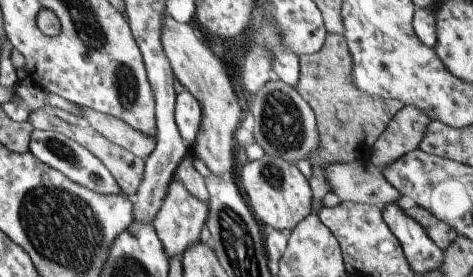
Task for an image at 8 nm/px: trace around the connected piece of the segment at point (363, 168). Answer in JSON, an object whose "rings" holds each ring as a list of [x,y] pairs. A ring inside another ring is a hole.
{"rings":[[[369,159],[352,162],[335,162],[324,167],[324,175],[330,185],[330,191],[341,201],[349,200],[377,206],[383,209],[392,203],[405,203],[399,191],[395,189]]]}

